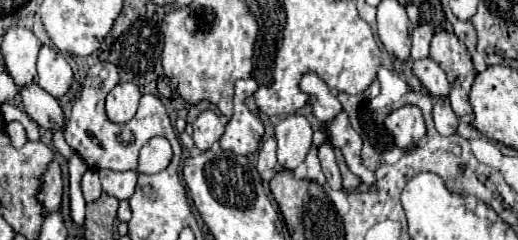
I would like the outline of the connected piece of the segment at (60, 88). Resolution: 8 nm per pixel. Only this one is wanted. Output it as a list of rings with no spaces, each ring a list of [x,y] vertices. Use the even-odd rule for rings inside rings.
[[[43,45],[39,49],[39,61],[37,61],[37,83],[47,93],[59,99],[71,87],[71,81],[73,71],[67,59],[57,49]]]

